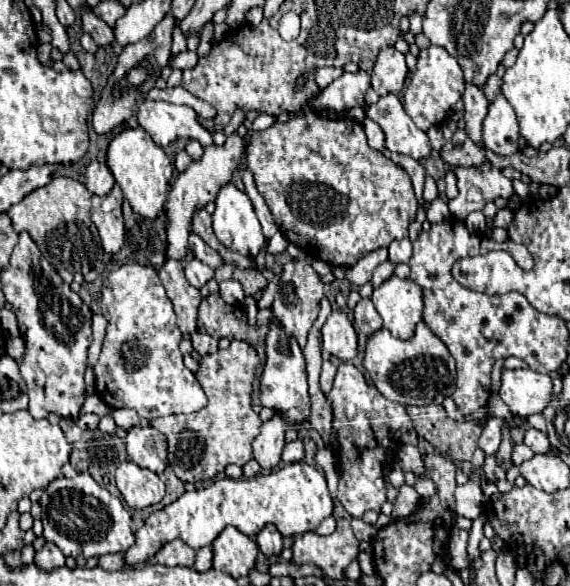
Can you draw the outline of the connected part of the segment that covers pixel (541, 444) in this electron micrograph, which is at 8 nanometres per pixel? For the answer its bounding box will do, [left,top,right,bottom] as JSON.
[524,427,550,453]

